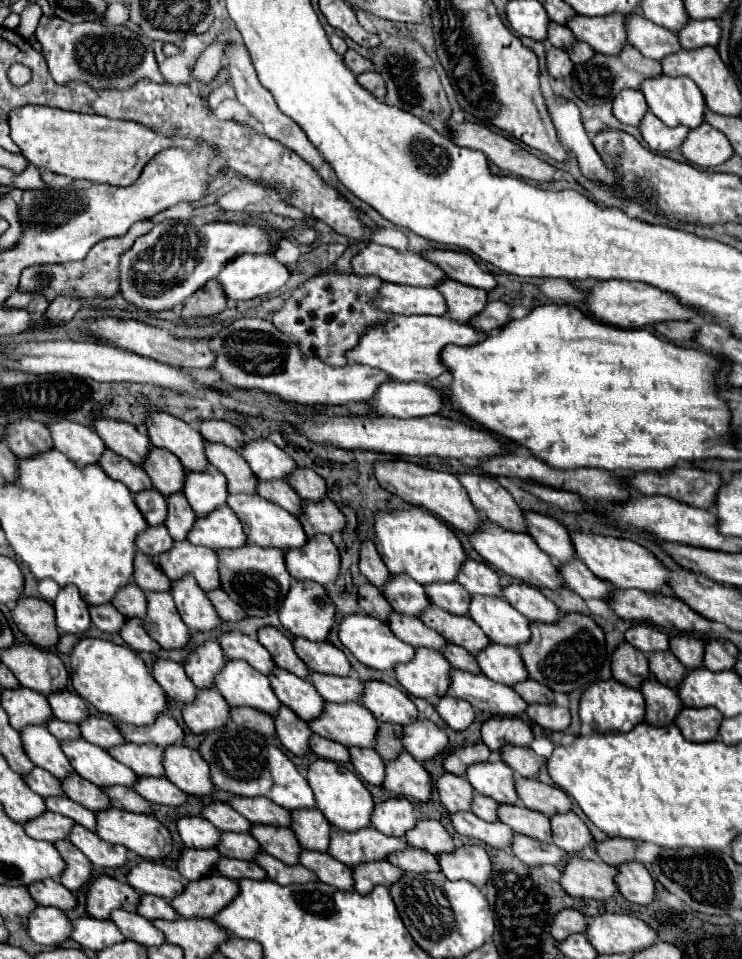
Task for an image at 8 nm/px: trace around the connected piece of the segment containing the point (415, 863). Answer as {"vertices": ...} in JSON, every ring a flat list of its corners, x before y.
{"vertices":[[408,845,404,851,396,851,388,855,388,861,402,871,414,871,414,873,426,873,426,871,440,871,436,865,436,855,424,851,424,849,414,849]]}

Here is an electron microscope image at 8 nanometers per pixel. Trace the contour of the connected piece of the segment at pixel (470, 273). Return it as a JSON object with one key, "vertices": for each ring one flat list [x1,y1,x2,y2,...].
{"vertices":[[432,249,426,255,428,261,438,263,440,269,444,269,452,279,464,283,464,285,472,285,484,291,492,291,496,289,496,279,492,273,484,271,468,253,460,253,460,251,440,251,440,249]]}

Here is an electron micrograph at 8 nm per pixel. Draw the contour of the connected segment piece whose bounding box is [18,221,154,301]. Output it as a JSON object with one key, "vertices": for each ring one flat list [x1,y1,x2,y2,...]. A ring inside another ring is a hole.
{"vertices":[[140,221,136,225,132,225,132,229,124,235,124,237,112,237,108,241,100,241,100,245,94,245,88,253,88,257,84,261,74,261,74,263,58,263,58,265,36,265,32,269,26,269,20,277,20,287,18,289,28,289,28,291,36,291,40,289,40,293,48,293,48,299,52,301,52,297,58,297,58,295,74,295,74,297,80,297,80,299,92,299,92,297,112,297,116,291,118,291,118,279,120,279,120,255,124,251,128,251,132,247,132,243,142,237,144,233,148,233,154,225,150,221],[38,271,48,271,50,273,50,279,48,281,56,281,56,289,50,289,46,287,44,283,46,281,38,281]]}

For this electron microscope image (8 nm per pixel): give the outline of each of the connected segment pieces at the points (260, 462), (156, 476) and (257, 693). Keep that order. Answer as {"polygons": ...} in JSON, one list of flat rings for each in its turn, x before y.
{"polygons":[[[250,439,242,445,240,455,250,465,252,473,262,479,284,479,292,469,296,469,296,463,292,457,288,457,280,447,276,447,268,439]],[[152,445,148,457,140,467,150,477,154,489,164,497,168,497,168,493,178,493,180,485,184,485,184,467,168,449]],[[242,659,228,661,214,677,214,685,230,707,248,705,268,715,274,715,280,707,280,701,274,697,268,685,268,677,252,669]]]}

